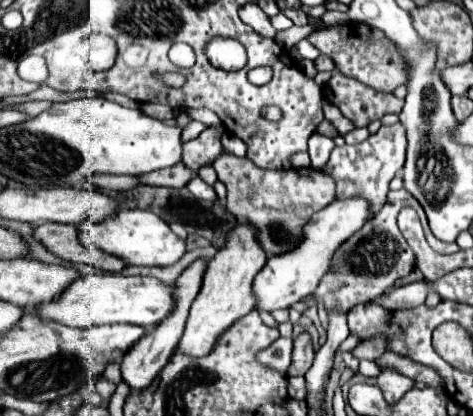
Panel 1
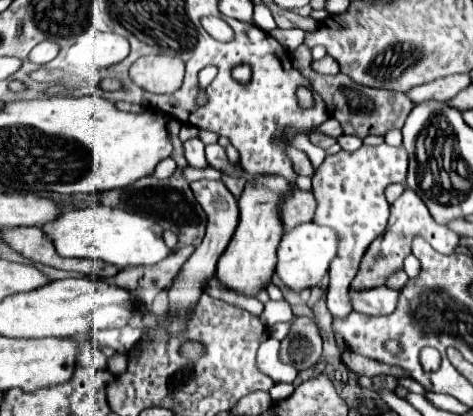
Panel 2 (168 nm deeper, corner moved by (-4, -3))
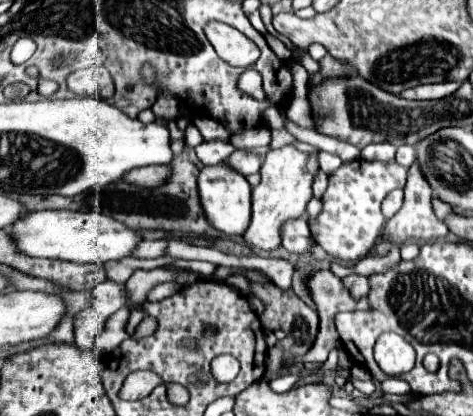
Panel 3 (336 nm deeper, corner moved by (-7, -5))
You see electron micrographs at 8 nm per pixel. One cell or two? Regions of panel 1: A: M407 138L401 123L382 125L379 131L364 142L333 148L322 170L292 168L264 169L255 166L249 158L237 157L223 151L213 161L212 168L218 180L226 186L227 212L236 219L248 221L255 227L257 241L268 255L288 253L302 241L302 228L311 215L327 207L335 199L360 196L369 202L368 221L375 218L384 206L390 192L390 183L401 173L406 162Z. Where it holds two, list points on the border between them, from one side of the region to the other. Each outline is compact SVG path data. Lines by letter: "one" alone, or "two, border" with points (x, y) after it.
A: two, border (321, 171), (334, 181), (336, 198)

